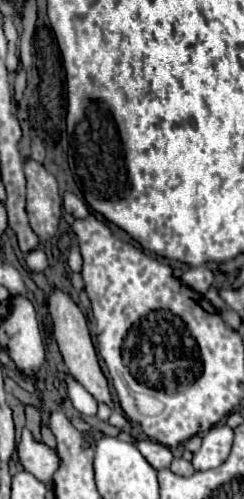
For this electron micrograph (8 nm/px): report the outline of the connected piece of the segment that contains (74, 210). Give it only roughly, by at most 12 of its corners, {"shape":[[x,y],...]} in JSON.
{"shape":[[73,193],[63,195],[63,207],[75,219],[87,215],[87,205]]}

